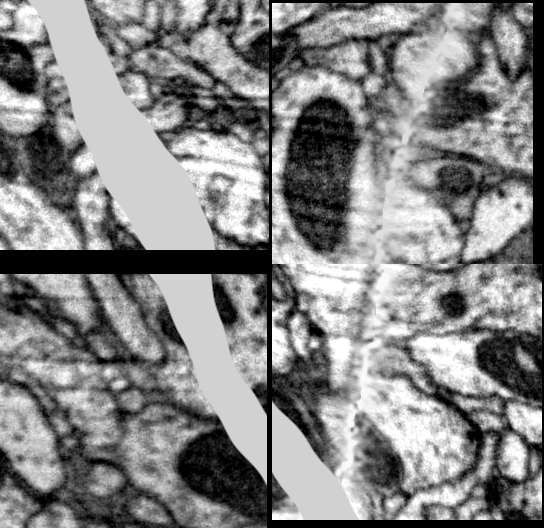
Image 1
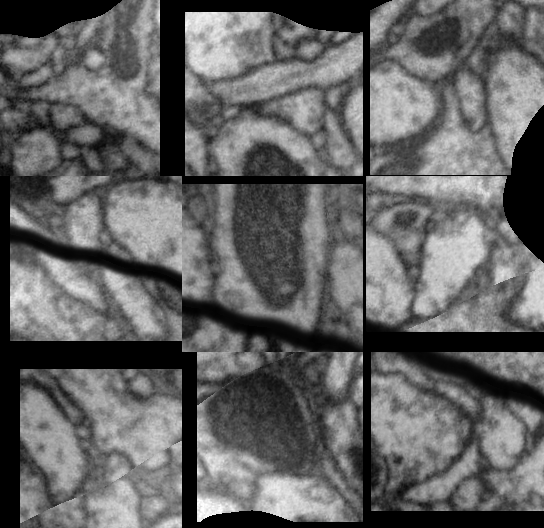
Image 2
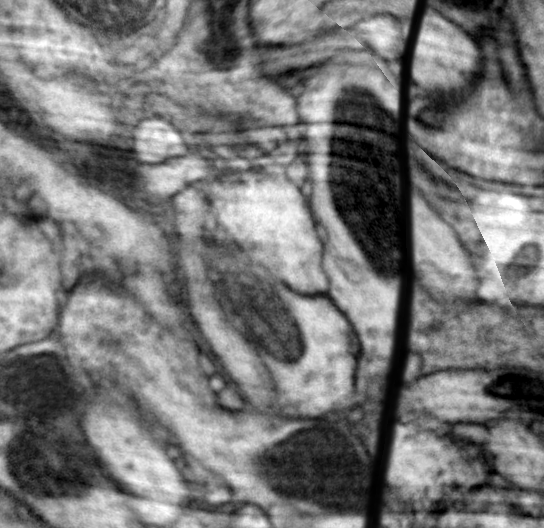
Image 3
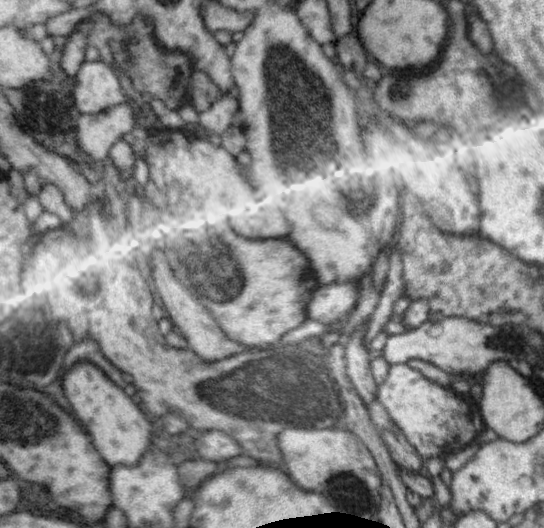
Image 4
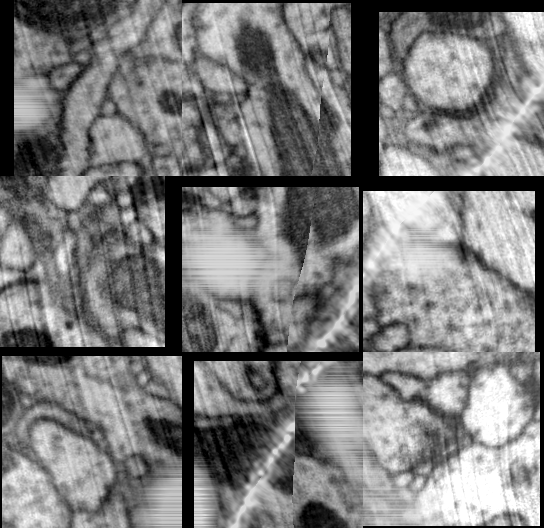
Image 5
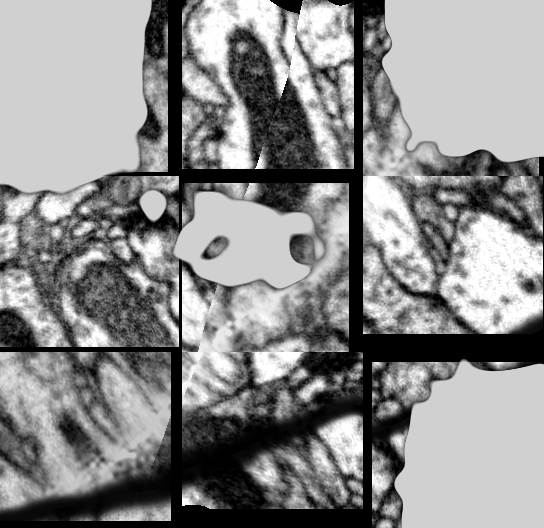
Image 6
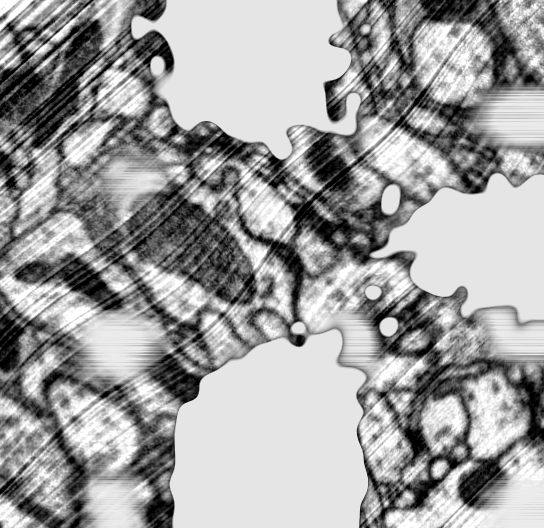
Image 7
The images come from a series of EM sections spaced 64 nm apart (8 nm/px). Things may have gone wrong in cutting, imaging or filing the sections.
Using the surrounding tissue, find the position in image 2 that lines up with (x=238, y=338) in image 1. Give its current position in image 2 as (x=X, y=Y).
(x=197, y=344)

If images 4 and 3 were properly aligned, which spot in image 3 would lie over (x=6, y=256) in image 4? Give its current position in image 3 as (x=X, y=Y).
(x=43, y=299)

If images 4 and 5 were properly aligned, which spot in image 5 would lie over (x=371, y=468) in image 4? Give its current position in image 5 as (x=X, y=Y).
(x=356, y=508)

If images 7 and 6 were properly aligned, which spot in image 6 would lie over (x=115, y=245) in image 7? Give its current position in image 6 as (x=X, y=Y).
(x=55, y=298)

